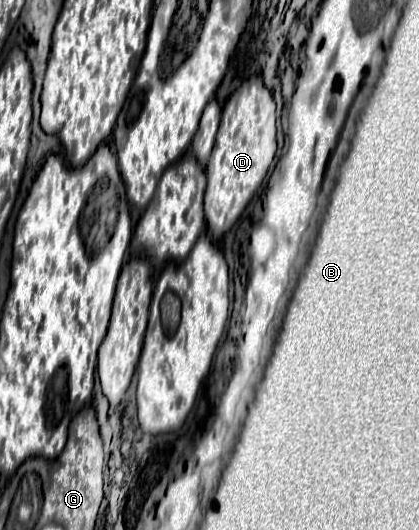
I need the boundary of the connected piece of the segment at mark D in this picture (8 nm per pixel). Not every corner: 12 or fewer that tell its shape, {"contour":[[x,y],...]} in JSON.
{"contour":[[256,75],[224,105],[206,165],[206,225],[238,221],[276,155],[276,103]]}

